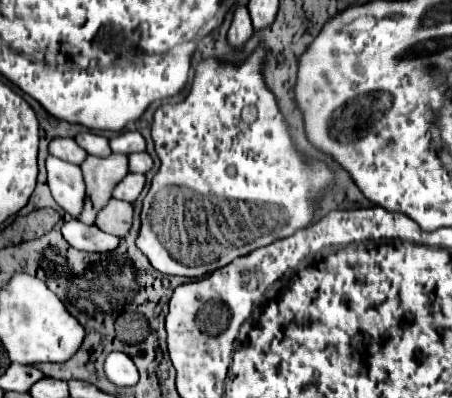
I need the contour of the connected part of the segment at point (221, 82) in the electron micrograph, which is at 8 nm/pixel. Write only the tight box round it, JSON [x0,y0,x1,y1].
[137,45,333,277]

